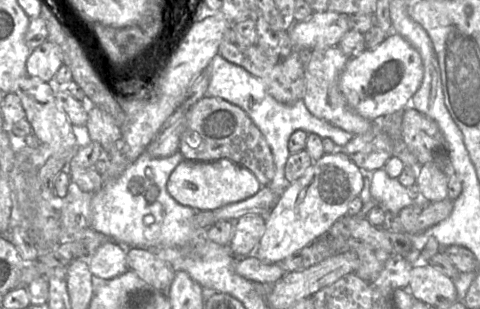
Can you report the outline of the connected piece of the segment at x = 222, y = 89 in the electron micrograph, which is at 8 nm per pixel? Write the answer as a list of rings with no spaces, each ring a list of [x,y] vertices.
[[[220,54],[213,57],[205,72],[209,77],[207,96],[222,98],[241,108],[263,134],[275,163],[275,174],[268,187],[278,198],[289,184],[285,178],[285,164],[290,155],[288,141],[296,130],[331,139],[338,148],[344,147],[353,138],[352,134],[313,116],[303,100],[298,100],[292,104],[278,102],[269,94],[265,83],[260,78],[253,76],[244,68],[226,61]]]

